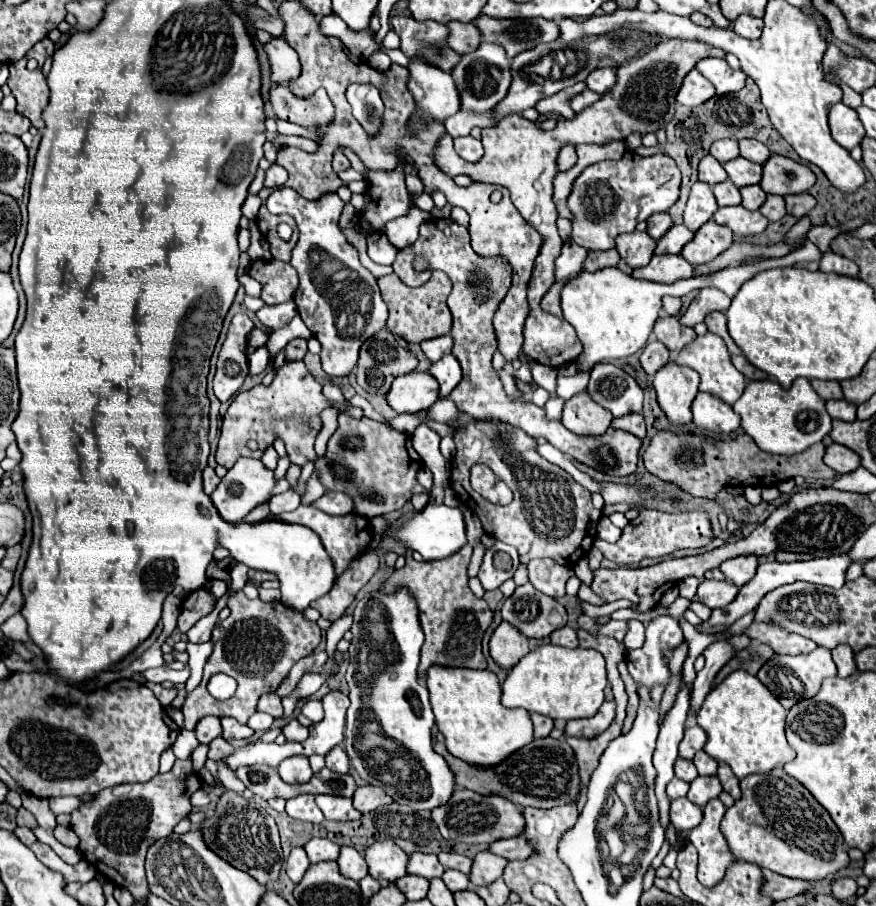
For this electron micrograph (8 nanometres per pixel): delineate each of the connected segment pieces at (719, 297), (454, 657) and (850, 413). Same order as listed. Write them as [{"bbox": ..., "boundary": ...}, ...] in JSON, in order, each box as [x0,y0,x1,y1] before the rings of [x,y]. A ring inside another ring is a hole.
[{"bbox":[680,287,730,327],"boundary":[[[704,287],[698,297],[690,303],[686,313],[680,317],[680,323],[686,327],[694,327],[696,323],[704,321],[704,317],[712,311],[726,311],[730,307],[730,297],[714,287]]]},{"bbox":[380,545,492,679],"boundary":[[[464,545],[452,557],[442,561],[414,561],[406,557],[406,565],[396,569],[382,585],[380,591],[392,593],[400,587],[408,587],[418,605],[418,619],[424,631],[424,645],[420,655],[418,677],[424,679],[432,665],[440,667],[462,667],[462,669],[486,669],[486,659],[482,655],[482,635],[492,623],[492,611],[484,599],[474,597],[468,587],[468,563],[472,557],[472,547]]]},{"bbox":[826,399,856,421],"boundary":[[[844,399],[826,401],[826,409],[828,409],[832,419],[840,419],[840,421],[854,421],[856,419],[856,405],[854,403],[846,403]]]}]

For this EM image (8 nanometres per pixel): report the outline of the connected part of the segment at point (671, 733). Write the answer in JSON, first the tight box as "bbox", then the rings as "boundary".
{"bbox":[654,685,690,827],"boundary":[[[682,685],[674,707],[668,711],[668,715],[660,727],[660,735],[658,735],[658,743],[656,743],[656,751],[654,751],[654,767],[658,771],[656,797],[660,803],[662,827],[668,827],[668,823],[670,823],[670,819],[668,819],[670,799],[666,795],[666,785],[674,777],[674,761],[678,759],[678,745],[684,735],[684,721],[688,717],[688,703],[690,703],[688,689]]]}

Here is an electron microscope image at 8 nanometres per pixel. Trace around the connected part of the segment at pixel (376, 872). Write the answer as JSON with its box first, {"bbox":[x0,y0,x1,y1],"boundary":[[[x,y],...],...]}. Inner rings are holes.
{"bbox":[366,841,408,881],"boundary":[[[380,841],[366,849],[366,861],[374,879],[396,881],[406,875],[408,855],[392,841]]]}

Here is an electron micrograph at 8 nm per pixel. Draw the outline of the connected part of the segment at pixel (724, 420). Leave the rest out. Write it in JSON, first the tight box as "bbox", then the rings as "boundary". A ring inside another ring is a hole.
{"bbox":[692,393,740,433],"boundary":[[[710,393],[696,395],[692,403],[692,415],[698,427],[716,433],[730,433],[740,427],[738,413],[734,413],[734,409],[728,403]]]}

